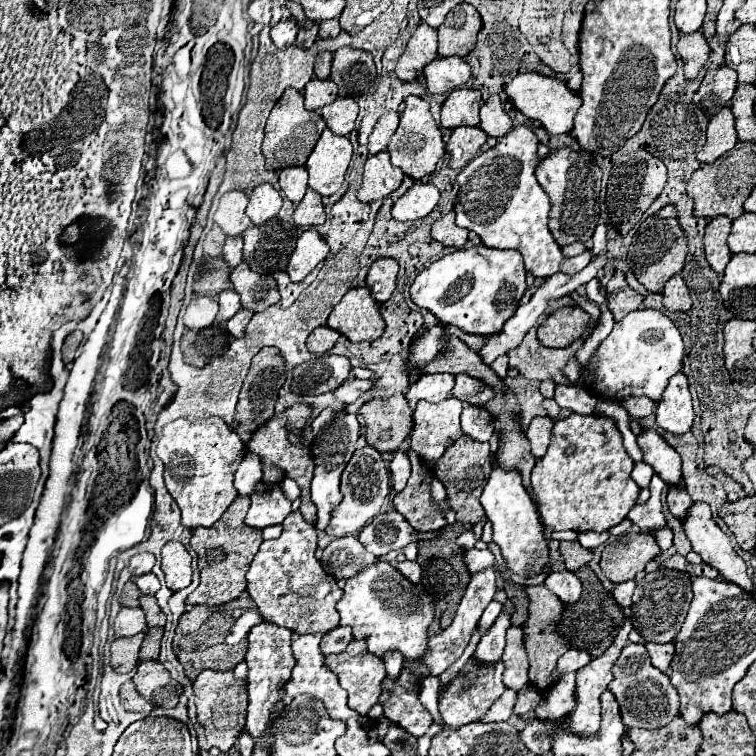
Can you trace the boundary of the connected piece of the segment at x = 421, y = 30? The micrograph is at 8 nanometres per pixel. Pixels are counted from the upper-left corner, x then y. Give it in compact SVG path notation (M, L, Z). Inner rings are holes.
M421 23L411 35L403 55L397 61L395 73L401 81L415 81L427 63L437 57L437 31Z

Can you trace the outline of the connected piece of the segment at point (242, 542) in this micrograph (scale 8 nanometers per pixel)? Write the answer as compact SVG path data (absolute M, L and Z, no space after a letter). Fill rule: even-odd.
M237 497L229 509L223 513L219 521L215 521L211 527L197 527L193 529L191 547L199 555L199 569L201 569L201 583L199 587L187 597L187 605L223 605L235 597L239 597L241 591L245 591L247 579L245 573L259 551L259 545L263 543L263 535L259 529L251 529L245 525L245 513L249 509L249 497Z

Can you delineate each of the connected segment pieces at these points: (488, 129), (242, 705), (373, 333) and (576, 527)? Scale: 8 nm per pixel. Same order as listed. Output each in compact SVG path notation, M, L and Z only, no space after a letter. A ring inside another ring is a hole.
M491 95L491 99L487 99L481 105L481 123L479 127L489 135L489 137L503 137L511 131L513 123L509 119L509 115L503 111L501 99L499 95Z
M205 669L193 683L193 691L197 697L197 717L205 727L205 737L209 745L219 747L227 753L235 745L235 737L239 737L245 729L247 715L247 681L235 679L233 671L213 671Z
M367 287L349 289L333 307L327 325L353 343L375 341L383 335L385 329L381 305L371 297Z
M569 415L555 423L549 451L537 459L531 485L539 503L545 527L553 531L607 531L621 523L639 497L639 487L631 479L633 459L623 447L623 437L615 423L601 415Z

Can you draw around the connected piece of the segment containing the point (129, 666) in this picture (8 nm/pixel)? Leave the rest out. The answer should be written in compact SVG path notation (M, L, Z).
M137 633L135 637L121 637L111 643L111 667L117 673L129 673L137 667L143 635L145 633Z

